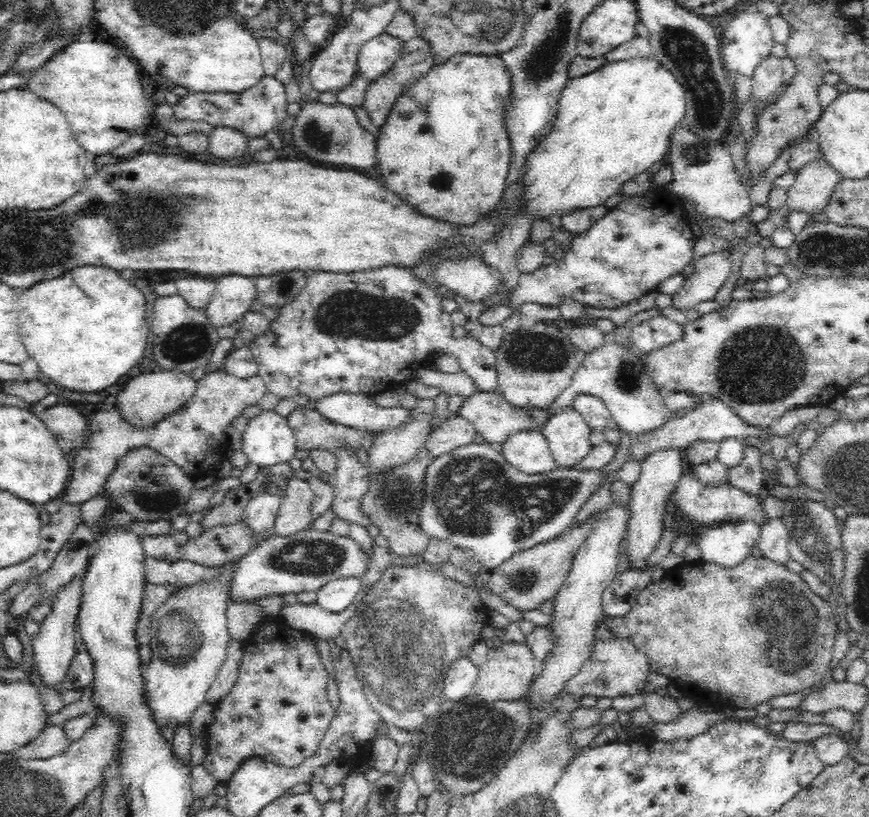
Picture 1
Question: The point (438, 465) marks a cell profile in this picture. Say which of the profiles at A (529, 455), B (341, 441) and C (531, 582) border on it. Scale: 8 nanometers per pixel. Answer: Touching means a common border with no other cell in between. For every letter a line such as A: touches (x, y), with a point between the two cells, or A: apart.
A: touches (524, 471)
B: apart
C: touches (524, 549)

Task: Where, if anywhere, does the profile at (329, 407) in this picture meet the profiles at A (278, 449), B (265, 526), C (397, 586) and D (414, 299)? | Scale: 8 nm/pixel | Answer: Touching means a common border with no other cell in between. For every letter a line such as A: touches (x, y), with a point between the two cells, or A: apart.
A: apart
B: apart
C: apart
D: touches (345, 393)

